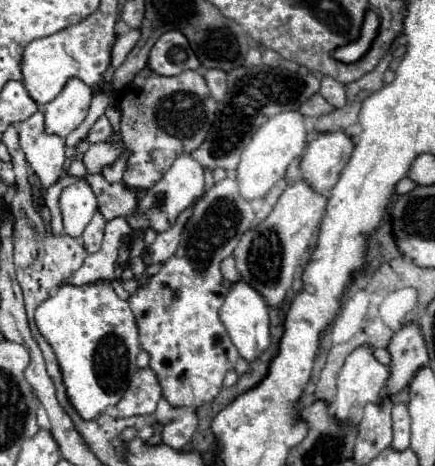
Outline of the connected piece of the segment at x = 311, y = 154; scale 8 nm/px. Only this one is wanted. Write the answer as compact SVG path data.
M344 132L318 134L306 148L300 160L304 182L318 194L328 192L340 178L342 168L348 164L354 142Z

